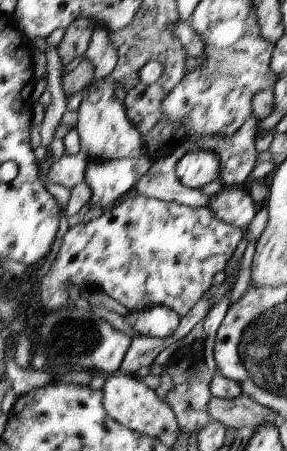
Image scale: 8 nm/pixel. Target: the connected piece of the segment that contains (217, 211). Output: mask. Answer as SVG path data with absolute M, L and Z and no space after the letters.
M224 186L204 207L211 209L218 220L241 229L252 222L258 210L246 186Z

